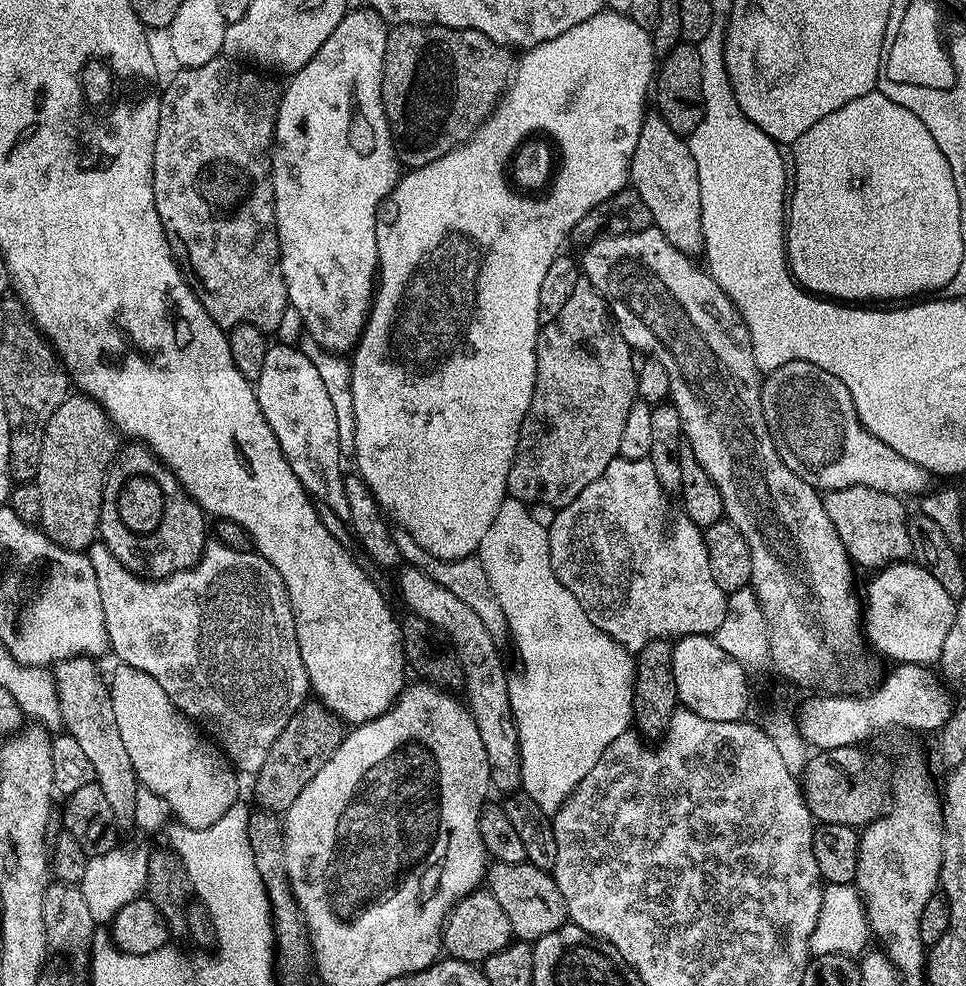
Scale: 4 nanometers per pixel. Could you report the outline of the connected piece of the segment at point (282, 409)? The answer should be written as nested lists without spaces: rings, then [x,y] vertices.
[[[273,343],[254,387],[258,406],[270,430],[274,430],[274,438],[278,438],[278,446],[282,446],[282,454],[286,454],[286,462],[290,462],[290,470],[294,470],[298,482],[302,482],[316,504],[325,503],[339,518],[348,521],[350,502],[346,502],[344,493],[346,472],[340,469],[338,422],[314,362],[299,347]]]

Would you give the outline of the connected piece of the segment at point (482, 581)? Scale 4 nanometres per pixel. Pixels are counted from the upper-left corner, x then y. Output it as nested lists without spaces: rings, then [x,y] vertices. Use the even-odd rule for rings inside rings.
[[[397,527],[393,531],[393,536],[401,561],[405,565],[422,570],[427,577],[433,578],[434,582],[438,582],[440,586],[446,586],[446,590],[450,590],[450,594],[455,594],[461,602],[466,602],[466,606],[470,606],[470,610],[474,610],[474,614],[478,614],[478,619],[485,624],[486,630],[490,630],[490,638],[494,638],[496,644],[503,645],[505,643],[504,640],[508,636],[508,623],[502,614],[502,606],[498,606],[498,598],[494,598],[494,590],[490,590],[490,582],[486,578],[485,568],[477,555],[473,554],[453,561],[442,560],[418,546],[418,542],[415,542],[404,528]]]

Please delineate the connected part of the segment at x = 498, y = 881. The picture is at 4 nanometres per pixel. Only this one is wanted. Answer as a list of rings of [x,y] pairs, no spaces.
[[[496,862],[487,869],[486,888],[494,898],[498,898],[498,906],[502,906],[506,918],[510,918],[512,935],[517,941],[538,941],[546,934],[550,934],[550,930],[558,930],[562,925],[569,923],[568,907],[551,871],[527,862],[523,864]]]

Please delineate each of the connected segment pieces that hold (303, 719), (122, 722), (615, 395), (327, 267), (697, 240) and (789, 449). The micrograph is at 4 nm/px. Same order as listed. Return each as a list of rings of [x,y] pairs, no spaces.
[[[309,699],[286,722],[282,734],[270,746],[270,754],[266,754],[266,762],[254,774],[256,780],[256,800],[261,809],[266,812],[283,814],[288,807],[302,794],[302,790],[326,766],[328,759],[338,750],[346,735],[346,725],[339,720],[330,709],[319,700]]]
[[[117,663],[115,667],[116,673],[110,676],[114,718],[118,718],[118,730],[130,753],[137,781],[165,800],[169,813],[179,823],[191,828],[214,826],[238,802],[236,795],[240,788],[236,785],[236,769],[150,674],[134,670],[129,664]]]
[[[580,279],[578,286],[574,286],[574,294],[570,294],[570,299],[566,301],[566,306],[562,306],[556,319],[547,321],[540,330],[536,343],[534,398],[520,424],[518,446],[508,475],[508,496],[511,499],[533,505],[549,504],[552,510],[565,508],[620,455],[626,414],[630,414],[630,406],[638,399],[637,365],[632,364],[632,356],[633,349],[622,338],[608,311],[608,304],[596,285]]]
[[[361,6],[353,7],[334,26],[334,34],[322,42],[318,54],[302,66],[291,77],[288,89],[280,96],[280,109],[276,119],[276,138],[272,145],[272,185],[274,186],[274,206],[276,207],[276,233],[280,239],[280,269],[286,282],[288,302],[291,311],[300,315],[304,323],[307,339],[318,342],[328,352],[348,354],[355,349],[364,323],[368,320],[368,310],[372,306],[374,295],[374,281],[378,276],[378,250],[376,249],[376,211],[381,202],[394,190],[398,179],[398,161],[396,147],[392,145],[392,131],[384,113],[382,102],[382,70],[386,58],[386,42],[388,41],[389,25],[372,8]]]
[[[658,114],[645,115],[644,125],[638,134],[638,146],[634,146],[630,184],[646,202],[652,223],[664,235],[666,242],[687,256],[699,257],[704,251],[704,235],[698,166],[694,162],[694,154],[690,154],[687,139],[681,133],[670,130]]]
[[[795,360],[763,377],[760,397],[766,426],[782,462],[810,487],[831,490],[861,484],[901,498],[929,491],[928,469],[902,458],[864,429],[854,402],[846,398],[844,384],[834,374]]]

